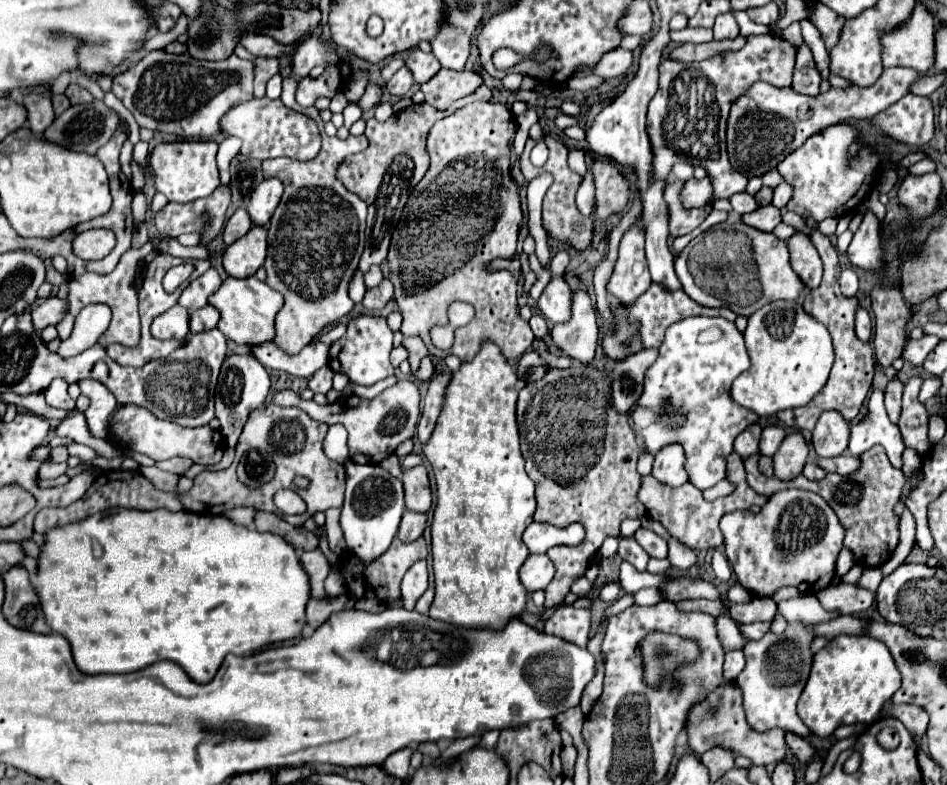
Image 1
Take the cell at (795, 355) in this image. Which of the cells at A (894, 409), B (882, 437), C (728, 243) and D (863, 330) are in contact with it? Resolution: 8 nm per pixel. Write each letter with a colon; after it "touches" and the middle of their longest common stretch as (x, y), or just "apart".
A: apart
B: apart
C: touches (771, 302)
D: apart

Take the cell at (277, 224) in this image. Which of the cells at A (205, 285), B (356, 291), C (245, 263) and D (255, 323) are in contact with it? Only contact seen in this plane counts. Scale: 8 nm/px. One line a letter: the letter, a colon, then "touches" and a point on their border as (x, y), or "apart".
A: apart
B: touches (347, 289)
C: touches (267, 245)
D: touches (279, 310)

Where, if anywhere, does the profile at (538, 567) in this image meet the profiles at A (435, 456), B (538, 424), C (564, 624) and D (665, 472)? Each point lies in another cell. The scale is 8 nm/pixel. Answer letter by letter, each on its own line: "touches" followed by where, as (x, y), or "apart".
A: touches (520, 579)
B: touches (554, 571)
C: apart
D: apart

